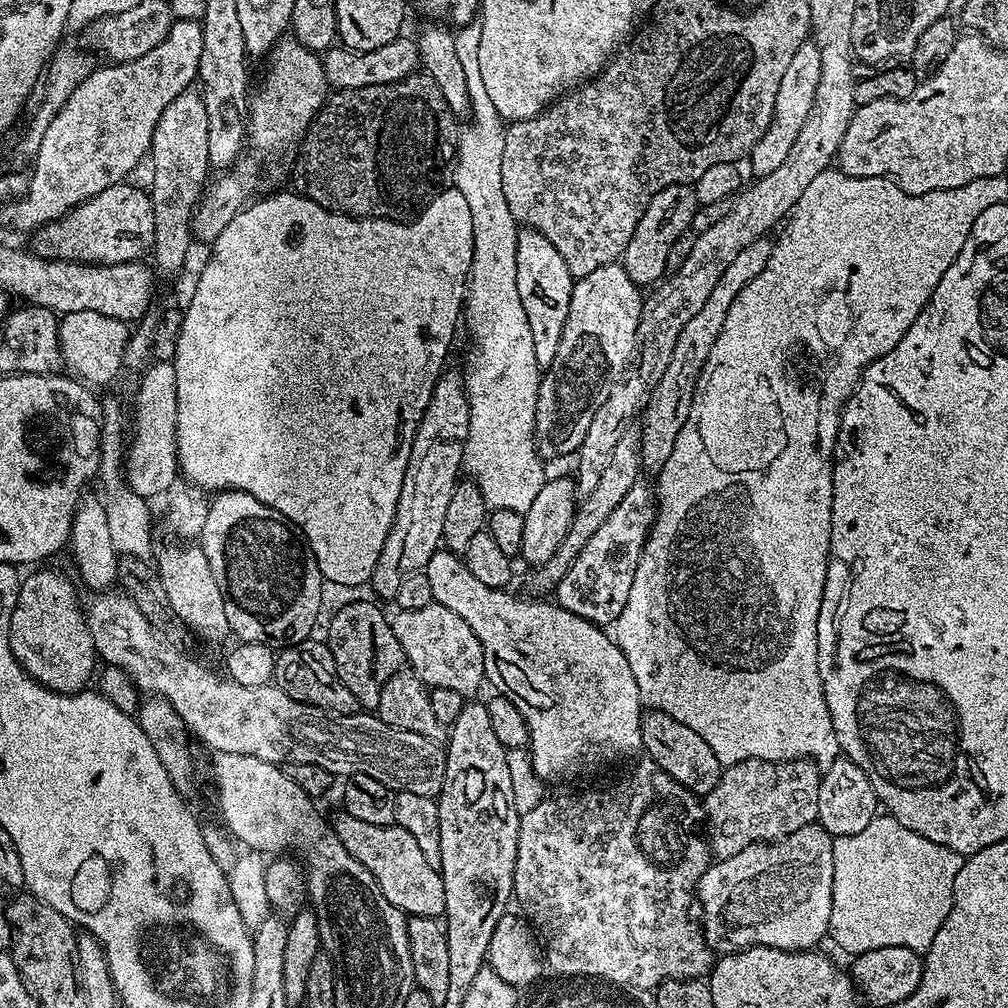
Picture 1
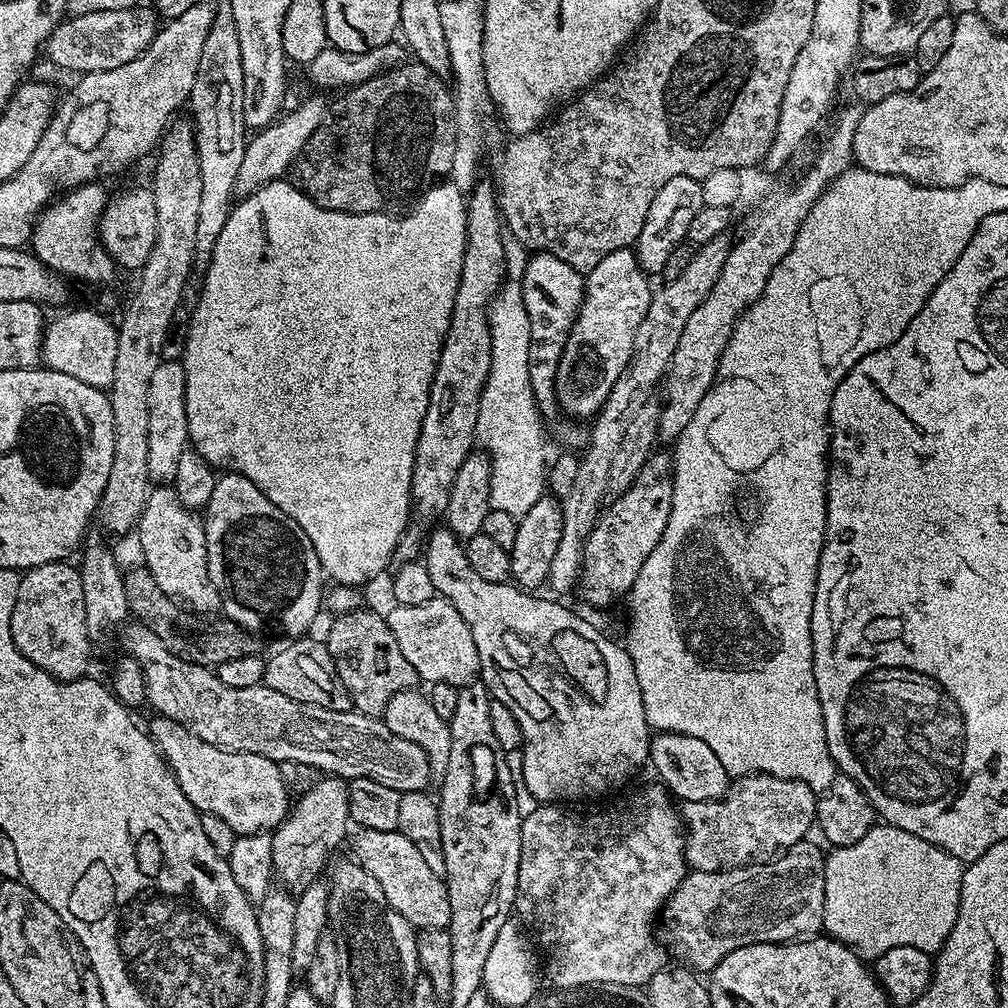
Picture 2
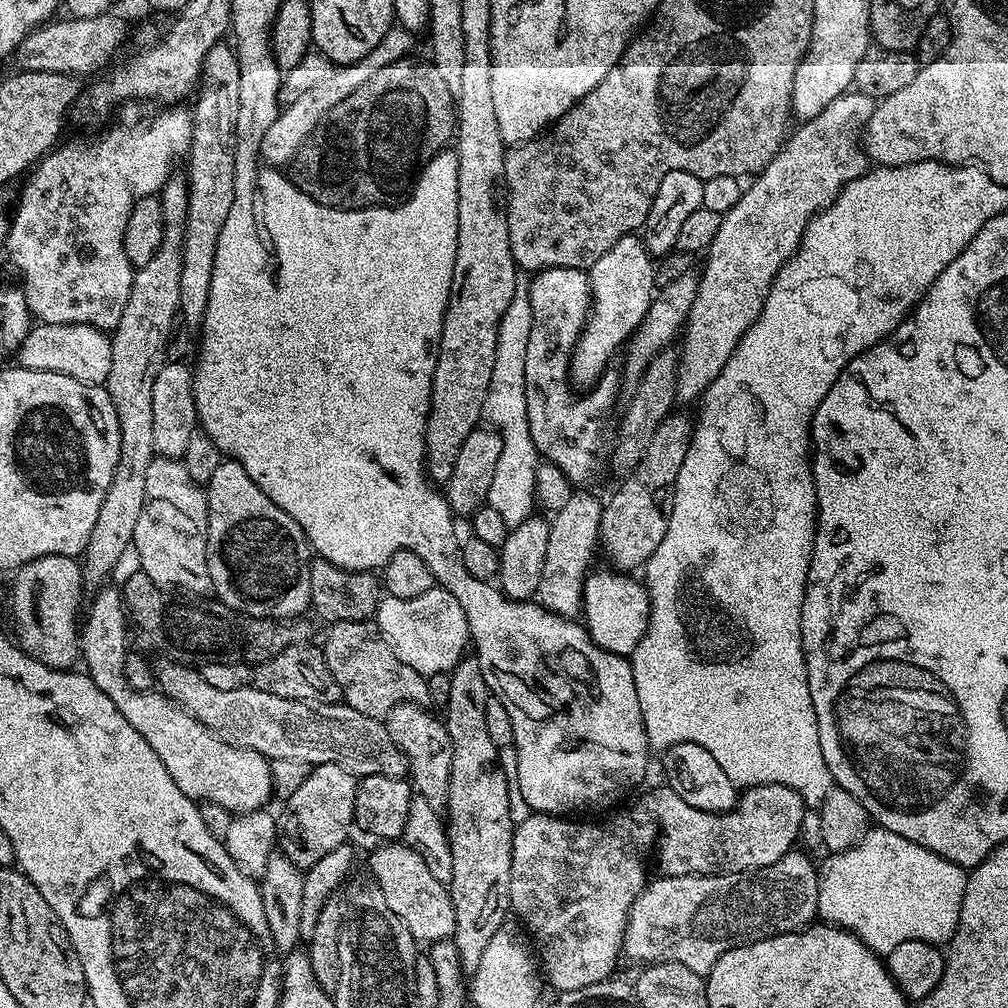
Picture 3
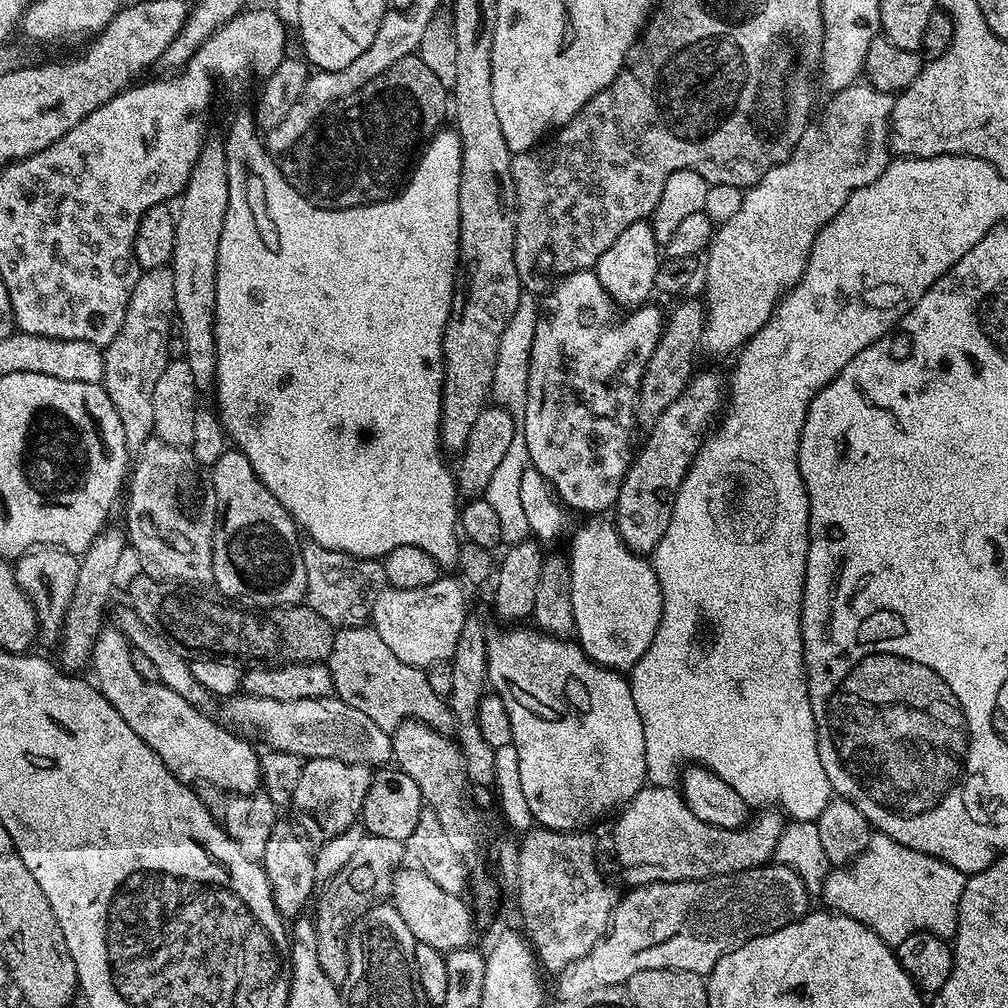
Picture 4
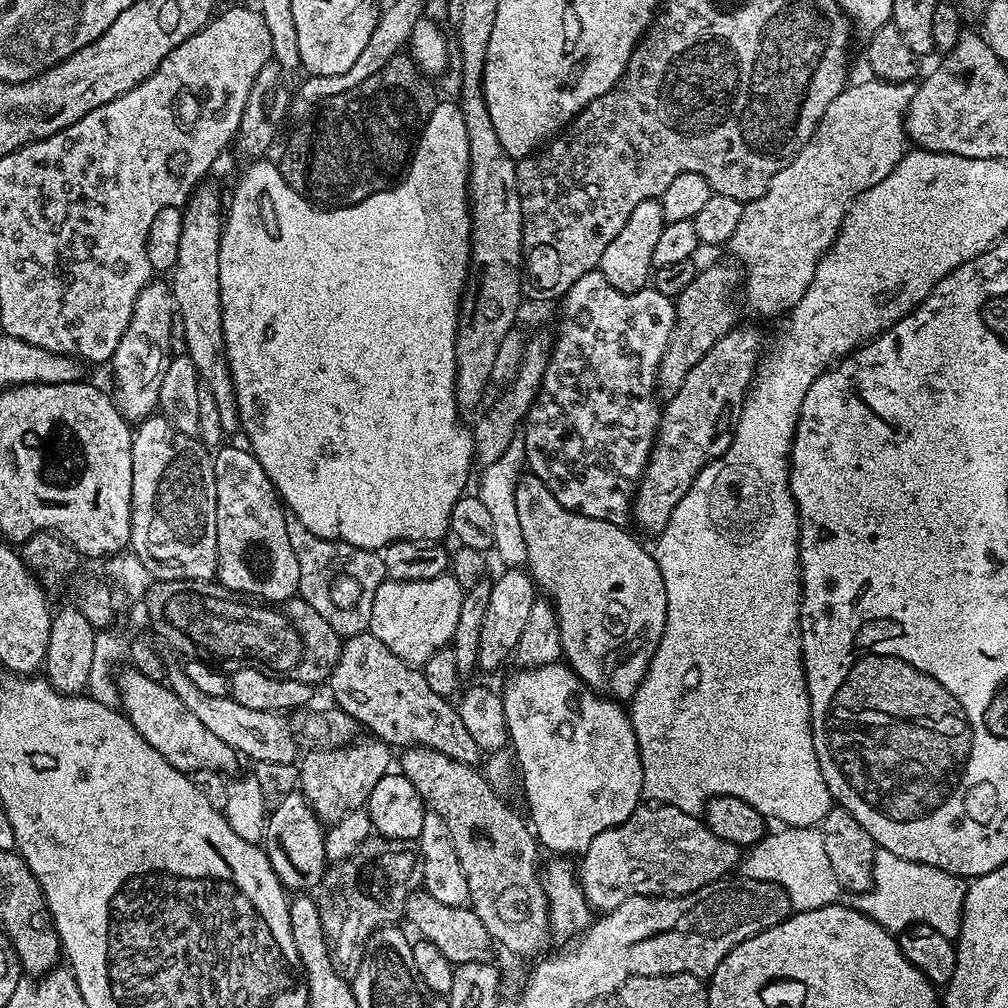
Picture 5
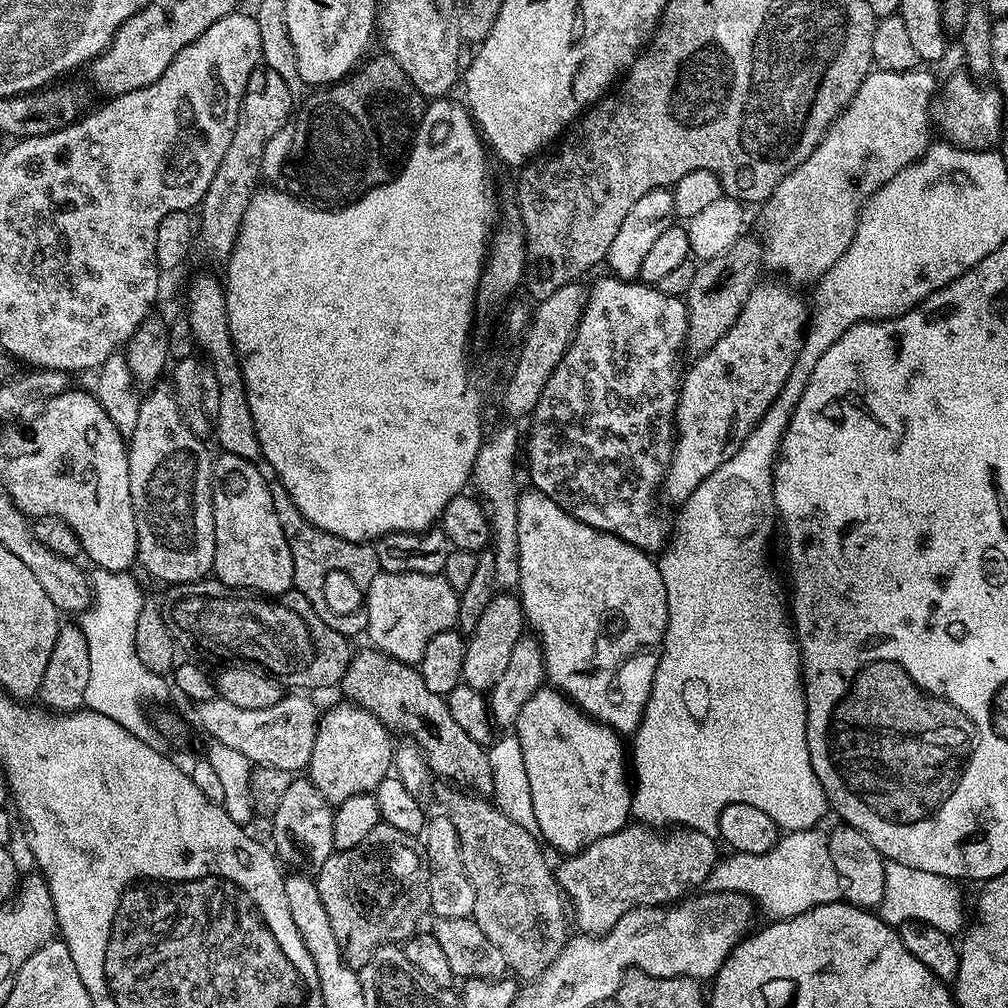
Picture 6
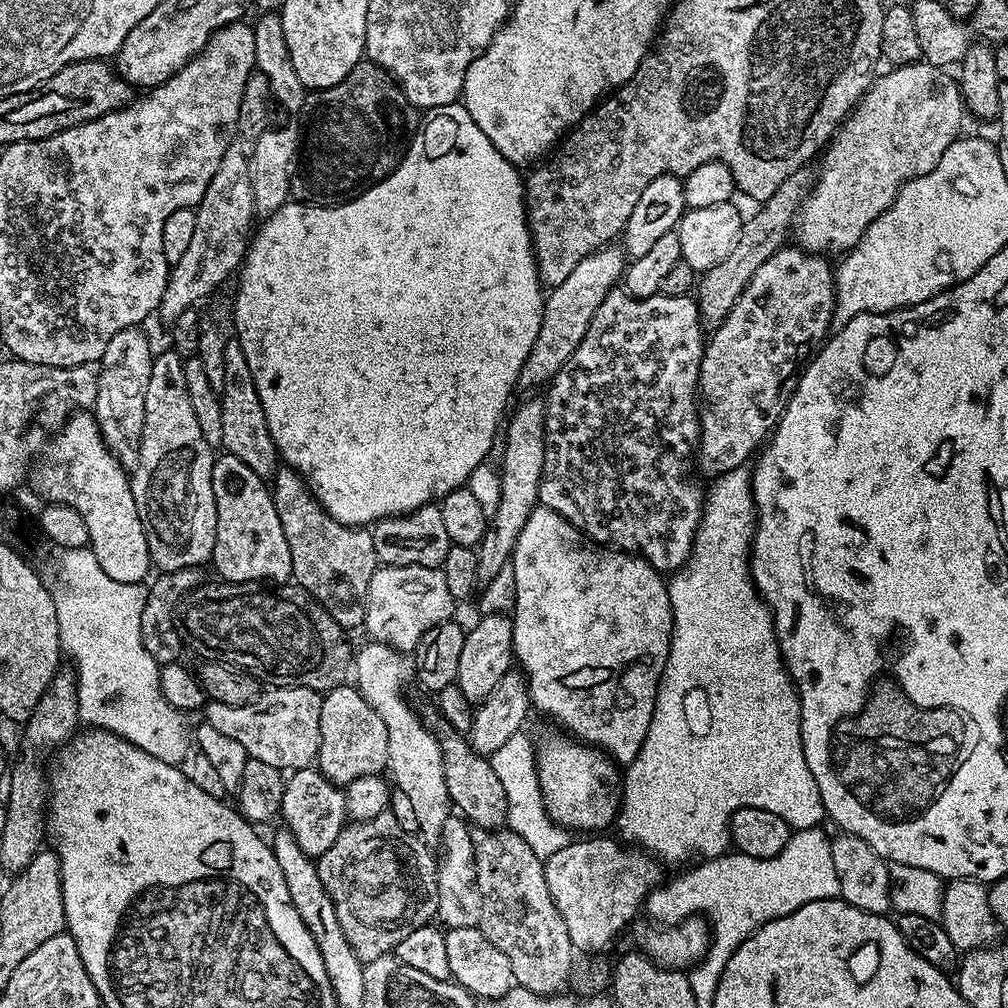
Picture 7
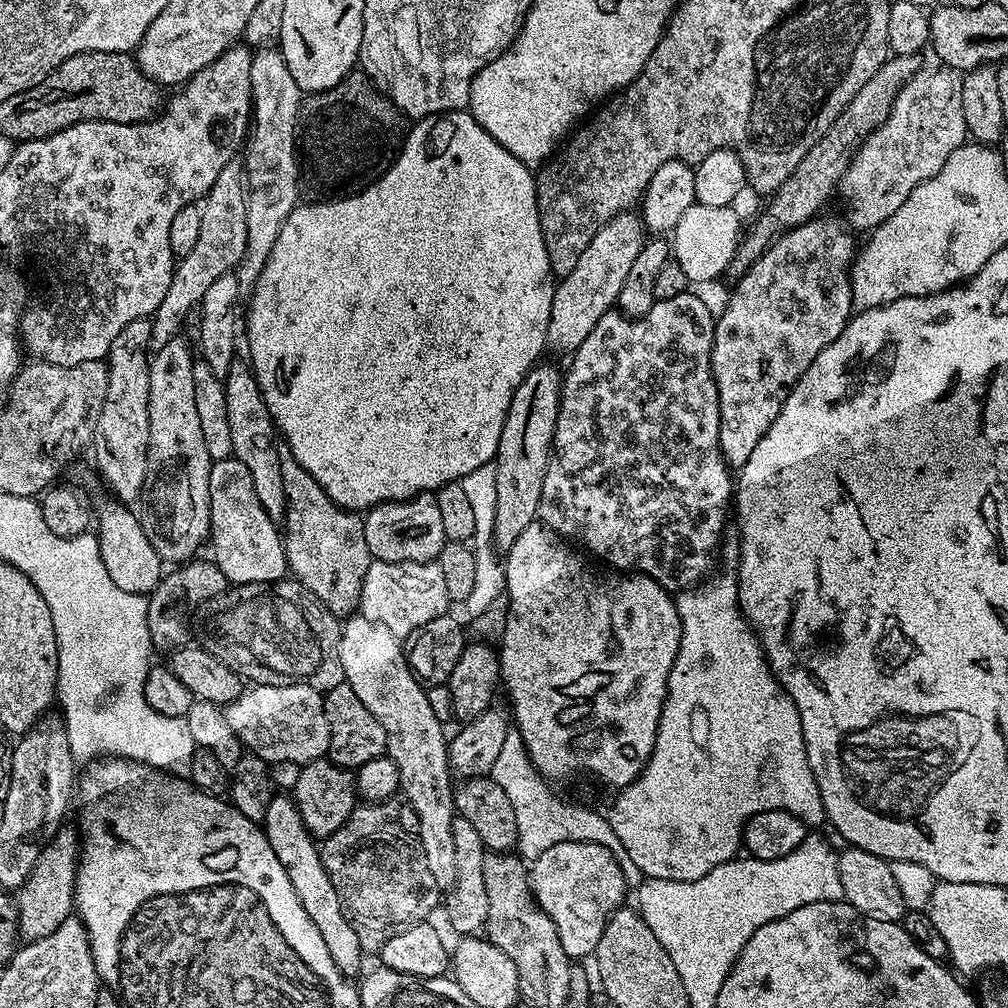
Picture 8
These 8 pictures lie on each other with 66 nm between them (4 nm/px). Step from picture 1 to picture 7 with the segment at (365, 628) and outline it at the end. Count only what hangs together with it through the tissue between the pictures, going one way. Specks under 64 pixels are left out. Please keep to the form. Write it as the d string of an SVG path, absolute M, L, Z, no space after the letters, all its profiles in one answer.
M435 707L423 709L422 719L431 731L436 734L436 741L440 743L440 749L444 755L444 781L446 790L451 798L453 805L458 809L459 815L463 816L471 825L476 828L487 828L489 830L500 830L508 823L508 789L504 786L504 777L492 765L493 761L487 756L479 756L468 743L465 733L456 732L440 715Z

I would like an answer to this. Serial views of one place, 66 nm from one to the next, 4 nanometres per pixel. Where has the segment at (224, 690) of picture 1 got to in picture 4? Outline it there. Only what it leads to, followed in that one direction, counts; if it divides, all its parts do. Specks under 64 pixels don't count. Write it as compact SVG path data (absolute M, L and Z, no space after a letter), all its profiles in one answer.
M237 694L227 697L223 704L223 719L233 729L244 734L257 732L268 743L265 745L269 749L298 754L309 760L334 758L351 764L367 764L373 770L393 763L391 735L380 729L375 722L370 722L362 710L346 706L346 702L335 695L317 700L278 702L270 698Z

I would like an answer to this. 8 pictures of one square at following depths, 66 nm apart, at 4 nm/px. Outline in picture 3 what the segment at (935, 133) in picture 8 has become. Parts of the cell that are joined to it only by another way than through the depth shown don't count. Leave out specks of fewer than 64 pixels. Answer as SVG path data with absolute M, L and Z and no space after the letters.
M857 90L843 92L838 98L834 98L834 102L830 102L830 106L822 110L822 114L818 114L813 120L803 121L799 125L800 129L797 132L795 129L785 139L779 154L749 183L753 183L749 188L747 185L741 191L740 201L730 211L721 215L718 234L714 234L714 242L708 247L708 265L704 268L704 274L699 275L700 286L682 332L684 349L681 347L678 352L680 365L676 387L677 401L699 401L703 397L704 391L711 386L714 378L718 378L722 366L726 366L742 334L750 330L750 326L764 309L770 286L776 281L782 265L800 248L800 239L803 238L806 226L813 216L830 207L850 181L869 171L870 161L864 151L862 133L876 106L875 99Z

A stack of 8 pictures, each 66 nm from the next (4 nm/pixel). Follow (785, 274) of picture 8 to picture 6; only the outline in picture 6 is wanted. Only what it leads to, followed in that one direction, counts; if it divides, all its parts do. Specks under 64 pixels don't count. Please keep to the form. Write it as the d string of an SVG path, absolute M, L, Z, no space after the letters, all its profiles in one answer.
M765 279L757 283L746 298L734 326L710 346L710 350L699 353L692 364L692 369L685 371L680 383L680 398L676 403L676 430L672 446L672 464L662 485L662 496L673 500L676 506L683 505L688 495L695 490L718 466L725 464L742 446L742 442L751 434L756 423L763 418L772 405L784 383L790 378L790 370L796 364L796 356L804 342L806 321L810 308L799 296L795 287L787 283L779 284L776 280Z

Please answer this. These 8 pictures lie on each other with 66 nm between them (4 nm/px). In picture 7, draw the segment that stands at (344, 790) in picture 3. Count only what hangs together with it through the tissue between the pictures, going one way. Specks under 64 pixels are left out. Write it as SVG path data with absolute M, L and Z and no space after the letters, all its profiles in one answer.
M348 682L339 684L323 693L320 705L320 749L315 759L319 772L332 784L341 786L363 776L381 775L388 766L386 722L362 698L359 688Z

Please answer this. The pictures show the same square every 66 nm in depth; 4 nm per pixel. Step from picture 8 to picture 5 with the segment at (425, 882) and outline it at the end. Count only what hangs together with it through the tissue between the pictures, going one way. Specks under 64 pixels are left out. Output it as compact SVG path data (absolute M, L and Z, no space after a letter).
M370 838L353 856L333 863L322 876L314 899L318 906L318 914L322 918L322 926L326 934L326 942L330 950L330 958L334 962L334 970L345 980L351 982L358 974L358 966L362 966L366 951L366 932L388 925L405 915L408 898L414 891L412 875L418 872L418 852L409 841Z

